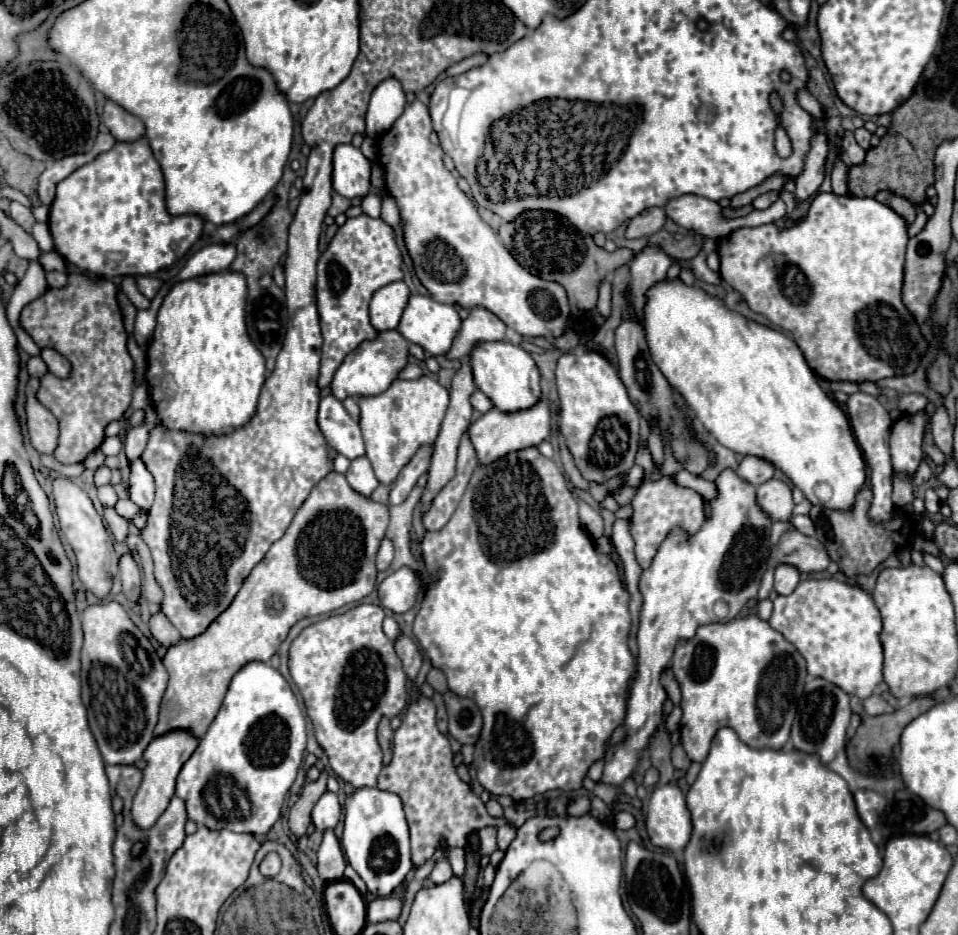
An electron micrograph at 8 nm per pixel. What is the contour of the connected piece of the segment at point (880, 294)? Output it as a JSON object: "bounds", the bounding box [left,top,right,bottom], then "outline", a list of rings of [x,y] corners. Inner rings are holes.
{"bounds":[717,193,927,383],"outline":[[[817,193],[817,197],[813,199],[809,213],[805,217],[803,223],[799,223],[793,229],[779,229],[775,223],[769,225],[761,225],[761,227],[743,227],[737,229],[733,233],[729,233],[727,237],[721,237],[717,241],[717,255],[721,261],[721,277],[743,295],[743,299],[747,301],[749,309],[755,313],[763,313],[771,323],[775,323],[777,327],[789,331],[795,339],[795,343],[799,345],[807,365],[823,379],[827,381],[851,381],[851,383],[863,383],[863,381],[879,381],[885,377],[895,377],[895,375],[905,375],[911,373],[921,355],[927,349],[927,343],[919,331],[919,325],[915,325],[915,319],[911,317],[911,313],[907,313],[903,301],[901,301],[901,285],[903,285],[903,261],[905,261],[905,247],[907,247],[907,225],[905,221],[887,205],[875,201],[875,199],[861,199],[861,197],[851,197],[851,195],[835,195],[835,193]]]}

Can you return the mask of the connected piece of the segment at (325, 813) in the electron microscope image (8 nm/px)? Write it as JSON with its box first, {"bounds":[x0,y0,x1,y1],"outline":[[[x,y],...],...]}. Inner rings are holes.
{"bounds":[311,791,341,831],"outline":[[[325,791],[321,795],[321,799],[315,803],[311,819],[313,819],[315,829],[319,829],[319,831],[333,829],[341,819],[341,803],[339,803],[337,793]]]}

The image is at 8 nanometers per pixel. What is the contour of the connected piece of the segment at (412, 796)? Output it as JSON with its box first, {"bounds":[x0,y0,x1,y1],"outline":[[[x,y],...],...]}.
{"bounds":[379,693,515,867],"outline":[[[419,693],[403,717],[401,727],[393,739],[393,759],[383,767],[379,775],[379,789],[397,793],[403,801],[403,811],[411,833],[411,861],[413,867],[425,865],[435,849],[445,839],[445,849],[463,847],[467,835],[487,825],[497,825],[501,833],[501,851],[509,847],[515,837],[515,829],[505,819],[493,819],[487,815],[483,801],[471,793],[469,785],[463,783],[453,765],[453,751],[449,739],[439,733],[435,723],[435,705],[429,697]]]}

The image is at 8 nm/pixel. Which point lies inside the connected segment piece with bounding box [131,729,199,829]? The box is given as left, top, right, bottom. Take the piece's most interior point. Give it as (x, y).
(165, 756)

